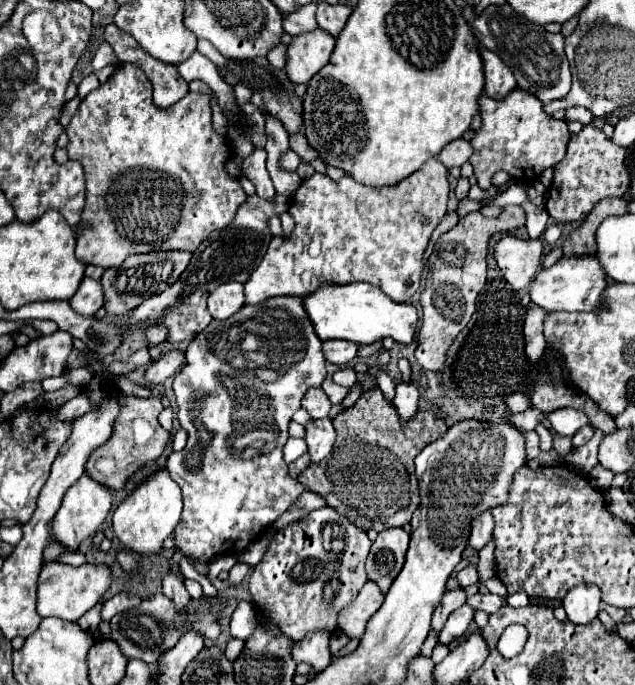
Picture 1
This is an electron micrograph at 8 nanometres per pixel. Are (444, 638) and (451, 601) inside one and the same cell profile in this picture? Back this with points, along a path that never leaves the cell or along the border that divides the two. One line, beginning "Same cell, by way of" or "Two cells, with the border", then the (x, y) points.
Two cells, with the border (438, 633), (442, 630), (442, 627), (445, 625), (445, 622), (447, 622), (447, 618), (455, 610), (457, 610), (457, 608), (464, 606), (466, 603)

